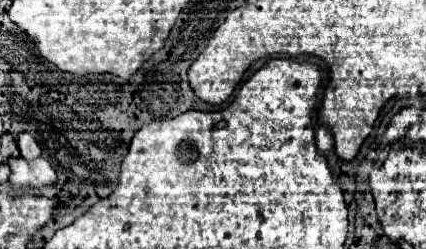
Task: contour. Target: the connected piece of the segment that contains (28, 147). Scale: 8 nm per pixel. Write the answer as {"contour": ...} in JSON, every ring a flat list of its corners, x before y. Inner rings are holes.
{"contour":[[21,132,21,134,19,134,17,146,19,146,19,150,21,150,21,156,27,158,27,160,33,160,33,158,41,156,41,148,39,148,39,144,35,142,35,138,33,138,29,132]]}

